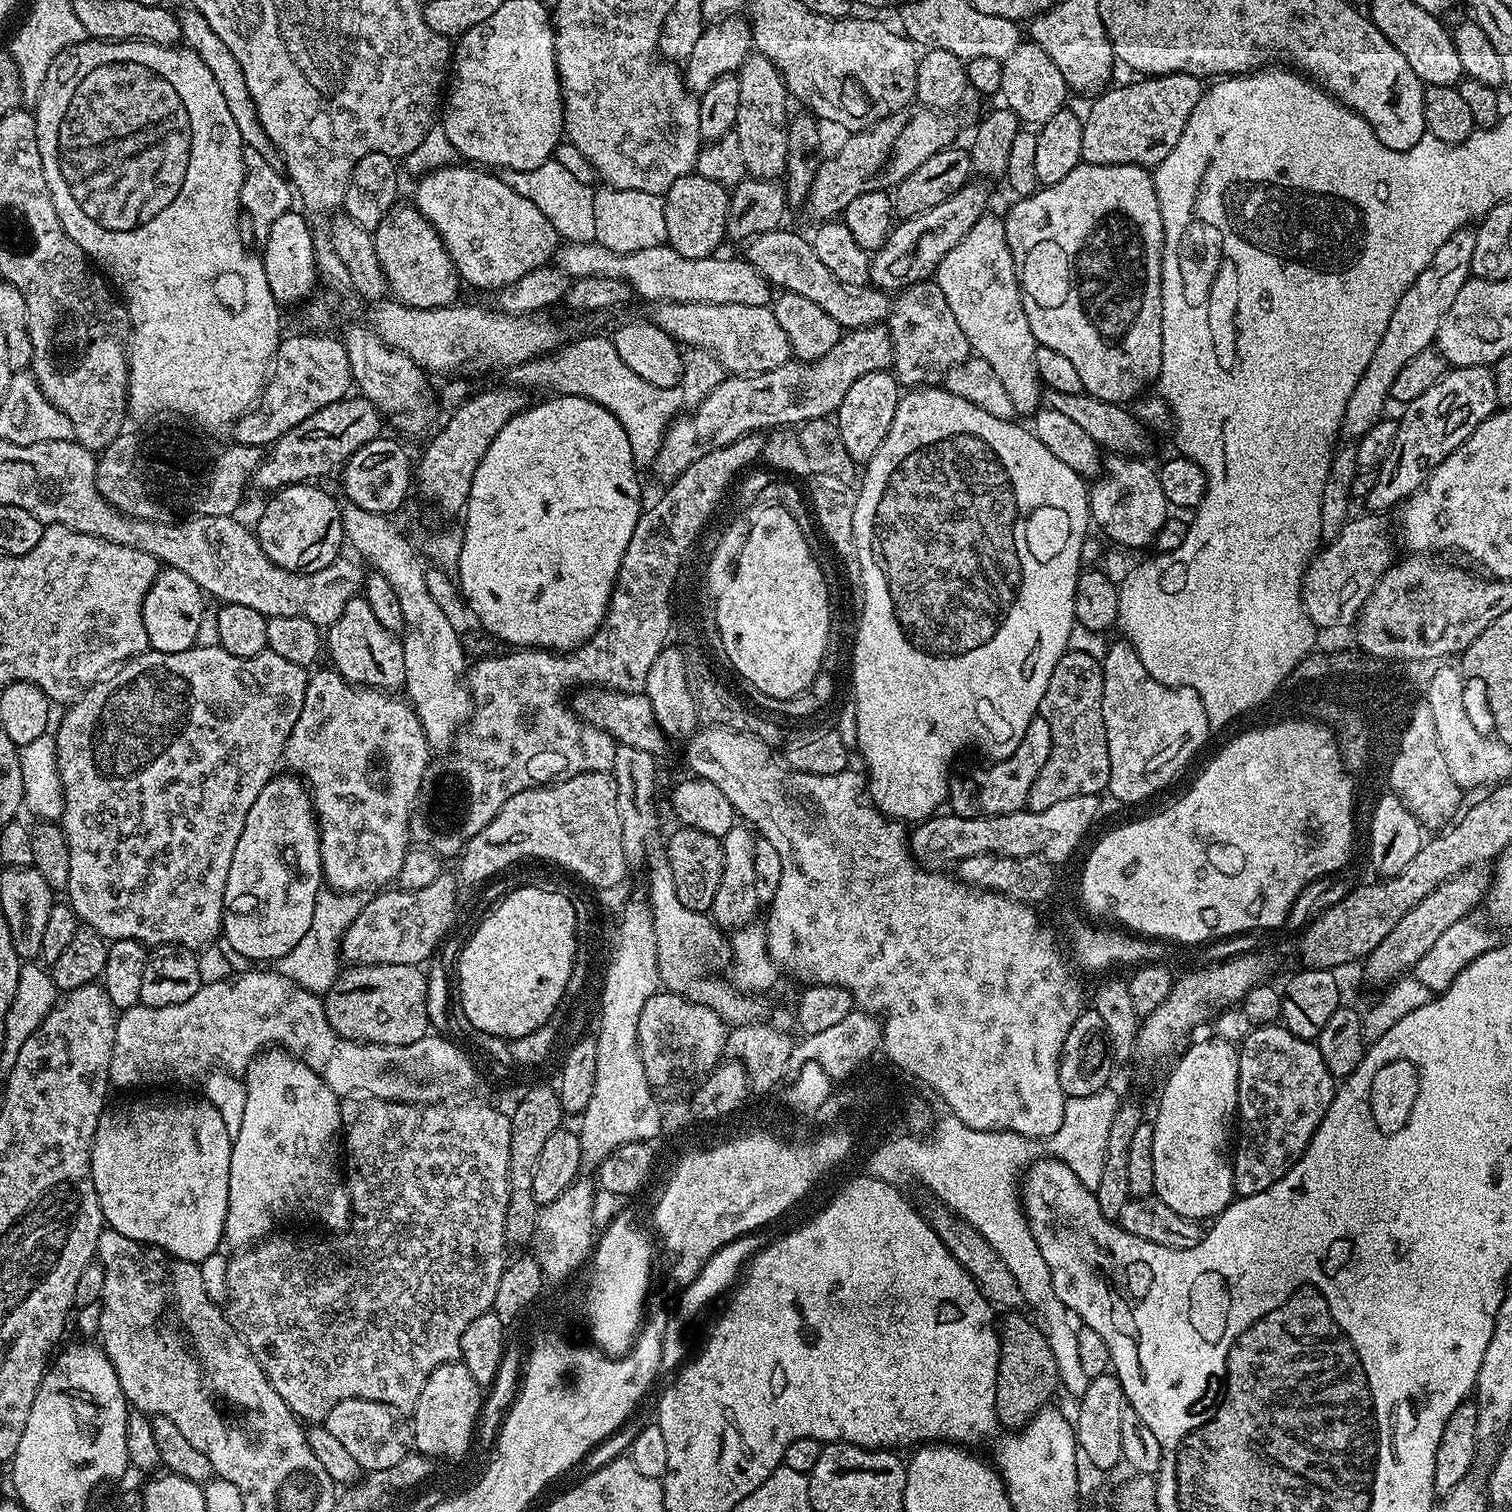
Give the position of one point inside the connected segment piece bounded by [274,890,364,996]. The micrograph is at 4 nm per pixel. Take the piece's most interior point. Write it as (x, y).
(312, 964)

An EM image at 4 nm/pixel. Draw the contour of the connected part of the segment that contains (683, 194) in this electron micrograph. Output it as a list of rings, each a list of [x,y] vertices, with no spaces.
[[[695,174],[678,178],[678,182],[674,182],[674,186],[670,186],[670,190],[663,195],[668,247],[682,254],[682,258],[713,255],[716,247],[726,240],[729,195],[729,189],[718,182],[710,182],[710,178]]]

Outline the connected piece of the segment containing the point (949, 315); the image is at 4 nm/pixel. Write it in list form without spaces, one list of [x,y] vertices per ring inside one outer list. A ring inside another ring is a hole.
[[[935,282],[909,284],[907,288],[895,297],[891,315],[886,321],[886,327],[892,337],[892,368],[894,375],[904,386],[936,386],[947,376],[948,371],[957,368],[970,355],[970,347],[966,335],[958,326],[958,318],[947,305],[946,296]]]

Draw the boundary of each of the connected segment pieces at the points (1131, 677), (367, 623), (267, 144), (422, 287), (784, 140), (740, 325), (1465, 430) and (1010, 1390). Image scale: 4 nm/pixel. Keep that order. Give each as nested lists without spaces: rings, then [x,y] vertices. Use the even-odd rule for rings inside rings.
[[[1117,639],[1117,644],[1112,644],[1108,648],[1108,653],[1102,656],[1102,682],[1104,683],[1104,693],[1102,694],[1102,718],[1106,726],[1106,742],[1110,746],[1110,782],[1107,791],[1112,792],[1112,796],[1116,800],[1121,800],[1124,804],[1136,804],[1139,800],[1144,800],[1147,796],[1155,794],[1159,788],[1164,788],[1188,763],[1192,760],[1192,755],[1203,746],[1208,740],[1208,732],[1210,733],[1210,725],[1208,723],[1208,710],[1202,702],[1202,698],[1192,688],[1171,688],[1162,682],[1158,682],[1146,670],[1146,666],[1142,666],[1142,662],[1138,658],[1138,654],[1134,650],[1134,646],[1129,644],[1127,640]]]
[[[363,598],[346,602],[346,610],[342,610],[338,622],[327,625],[326,656],[332,659],[331,667],[349,684],[381,690],[403,689],[406,662],[401,637],[374,618],[374,610]]]
[[[184,10],[184,13],[182,11],[179,13],[178,19],[183,43],[196,52],[198,58],[202,58],[202,62],[206,62],[210,74],[214,74],[214,82],[218,82],[218,86],[222,90],[222,98],[226,98],[226,107],[230,110],[230,115],[234,118],[234,126],[238,126],[238,134],[242,134],[245,145],[258,150],[258,154],[262,154],[262,158],[266,158],[266,162],[270,162],[270,166],[280,168],[282,164],[280,152],[274,146],[274,142],[270,142],[266,130],[262,130],[262,122],[256,113],[256,103],[254,98],[250,98],[250,90],[246,90],[246,76],[242,74],[242,66],[238,66],[238,58],[234,58],[234,54],[230,54],[226,42],[222,42],[222,38],[218,38],[218,34],[214,34],[214,30],[210,30],[210,26],[206,22],[206,18],[202,18],[202,14]]]
[[[403,202],[393,204],[391,210],[376,227],[376,231],[372,233],[372,241],[378,262],[386,276],[389,293],[393,297],[396,295],[395,299],[399,303],[407,308],[447,308],[457,299],[455,296],[459,294],[460,288],[462,289],[462,281],[456,272],[454,262],[440,241],[440,235],[432,229],[430,222],[414,206],[408,205],[407,208]]]
[[[753,54],[738,73],[740,77],[740,97],[738,98],[738,118],[735,132],[742,149],[742,158],[748,167],[748,176],[754,180],[779,181],[784,174],[788,157],[788,125],[790,93],[784,84],[784,76],[770,58]]]
[[[660,302],[655,305],[656,308],[650,314],[650,320],[658,325],[662,330],[671,336],[675,341],[681,345],[689,344],[689,349],[703,350],[711,352],[716,357],[716,361],[724,367],[725,373],[735,374],[738,376],[747,376],[757,372],[769,372],[778,366],[789,363],[793,359],[792,347],[790,346],[790,338],[786,338],[786,330],[782,330],[782,326],[778,322],[778,318],[773,314],[771,307],[768,306],[742,306],[741,304],[669,304],[667,302]]]
[[[1491,367],[1452,368],[1445,371],[1444,375],[1440,377],[1440,381],[1434,386],[1430,386],[1430,390],[1426,390],[1426,394],[1418,394],[1418,398],[1403,405],[1401,412],[1404,413],[1398,416],[1394,446],[1390,446],[1390,454],[1380,463],[1376,472],[1374,490],[1370,490],[1370,494],[1366,497],[1369,510],[1384,512],[1387,508],[1394,507],[1393,509],[1395,509],[1397,506],[1403,505],[1409,496],[1413,496],[1418,489],[1428,483],[1432,471],[1450,454],[1454,454],[1454,450],[1458,450],[1462,446],[1462,442],[1466,442],[1470,438],[1470,434],[1474,434],[1474,430],[1478,430],[1478,426],[1482,422],[1486,422],[1486,418],[1490,418],[1497,408],[1496,377]]]
[[[1016,1310],[1009,1311],[1005,1315],[1008,1317],[998,1324],[1000,1357],[996,1375],[996,1418],[1008,1430],[1020,1430],[1033,1423],[1041,1415],[1040,1407],[1062,1384],[1054,1354],[1042,1330],[1028,1316],[1020,1315],[1024,1314]]]

